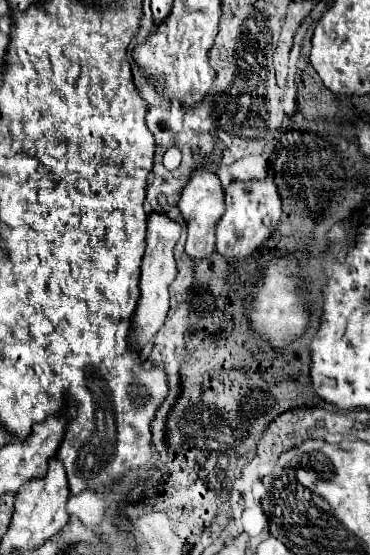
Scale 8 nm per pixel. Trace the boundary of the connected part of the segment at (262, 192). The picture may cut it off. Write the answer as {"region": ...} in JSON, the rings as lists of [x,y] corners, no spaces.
{"region":[[[271,178],[267,180],[235,180],[225,188],[227,210],[217,222],[217,252],[227,258],[249,258],[263,248],[271,234],[281,224],[283,204],[277,194],[277,186]]]}

